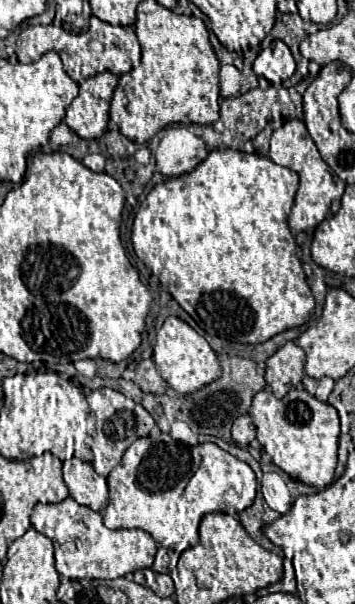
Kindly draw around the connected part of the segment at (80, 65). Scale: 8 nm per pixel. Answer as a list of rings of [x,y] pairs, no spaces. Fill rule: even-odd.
[[[91,17],[91,27],[85,33],[77,33],[77,35],[67,33],[65,29],[55,27],[55,25],[33,25],[33,27],[27,27],[25,31],[21,31],[21,35],[17,39],[19,63],[37,61],[47,51],[55,51],[61,55],[67,75],[71,79],[75,79],[77,83],[91,75],[97,75],[101,71],[111,71],[115,75],[123,75],[141,65],[141,47],[135,37],[135,29],[131,25],[115,27],[115,25],[103,23],[97,17]]]

